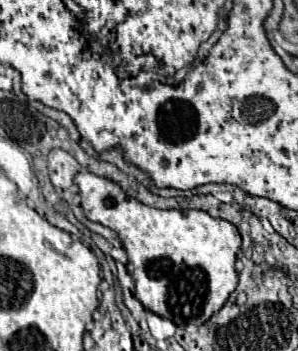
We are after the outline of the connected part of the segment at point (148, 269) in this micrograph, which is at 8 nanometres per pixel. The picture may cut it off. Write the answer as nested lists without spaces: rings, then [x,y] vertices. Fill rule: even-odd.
[[[87,170],[75,174],[75,184],[79,186],[81,208],[85,216],[119,234],[121,244],[127,250],[129,258],[127,270],[135,280],[135,296],[147,310],[171,320],[175,326],[185,326],[185,324],[201,326],[225,304],[229,294],[237,288],[235,260],[237,260],[237,250],[241,248],[241,236],[231,222],[213,218],[203,210],[159,210],[145,206],[139,200],[129,198],[119,184],[95,176]]]

